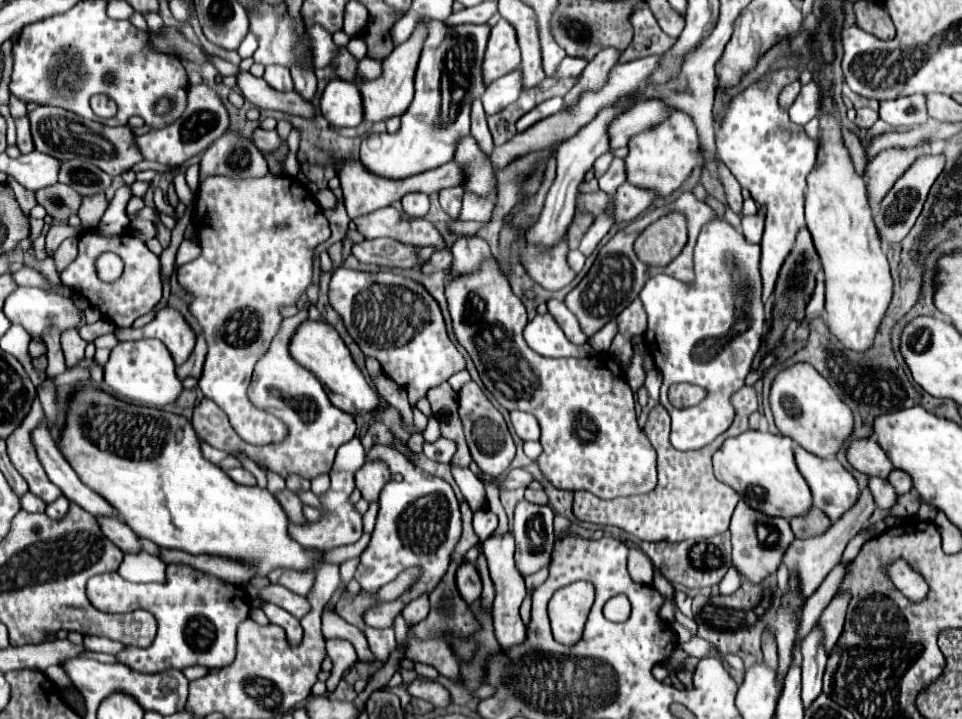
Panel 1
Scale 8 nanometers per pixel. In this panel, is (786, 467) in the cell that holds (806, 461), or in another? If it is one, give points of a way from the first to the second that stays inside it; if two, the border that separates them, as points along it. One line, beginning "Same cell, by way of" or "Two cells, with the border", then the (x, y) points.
Two cells, with the border (797, 445), (796, 449), (794, 450), (796, 466), (798, 466), (800, 474), (802, 474), (804, 480), (806, 480), (808, 486), (810, 487), (813, 505)

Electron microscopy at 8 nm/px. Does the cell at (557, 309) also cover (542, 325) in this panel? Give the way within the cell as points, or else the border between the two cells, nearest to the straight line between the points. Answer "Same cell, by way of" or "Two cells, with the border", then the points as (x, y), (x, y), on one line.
Two cells, with the border (546, 312), (552, 315), (552, 318), (556, 320), (562, 332), (564, 332), (565, 337), (573, 345), (584, 345), (587, 343)

